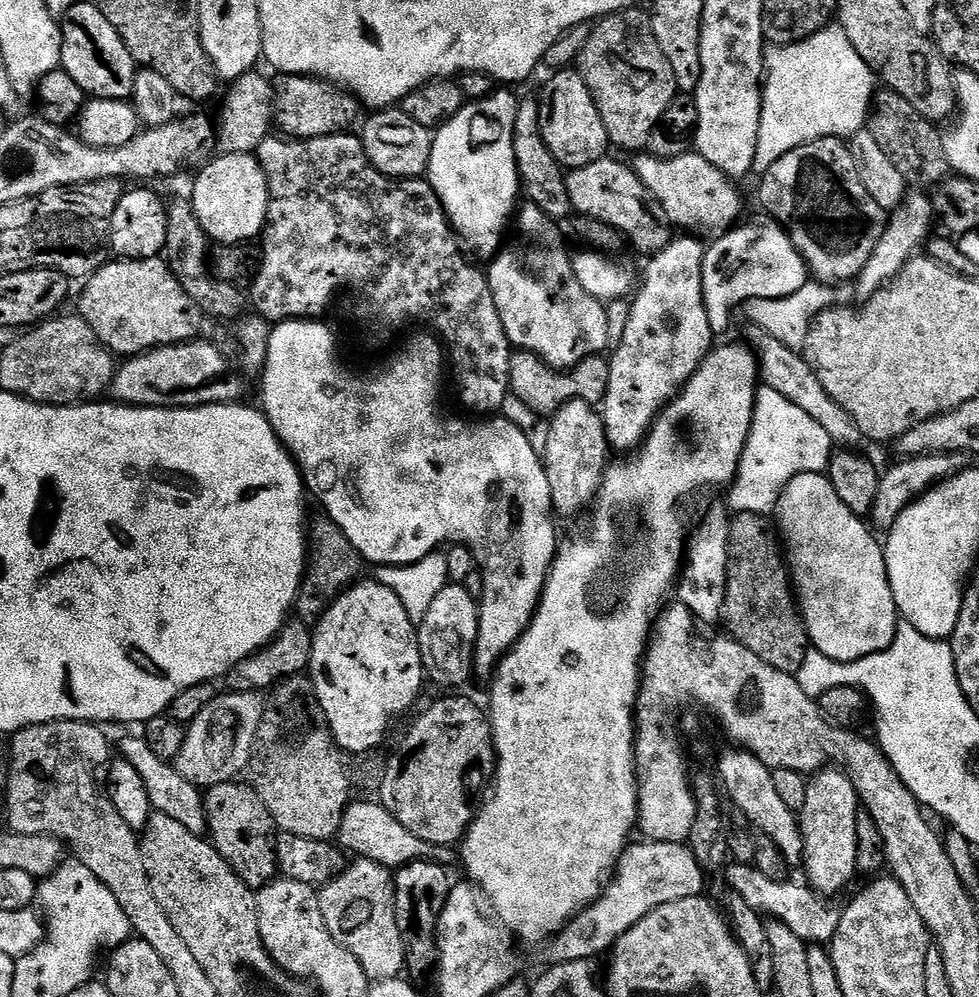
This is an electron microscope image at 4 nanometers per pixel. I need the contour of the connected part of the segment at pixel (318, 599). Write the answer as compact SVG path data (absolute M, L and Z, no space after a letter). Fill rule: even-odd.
M320 514L316 521L309 523L306 528L306 567L304 581L300 583L300 593L296 595L294 605L298 620L307 625L319 624L324 611L330 607L353 584L361 579L360 567L365 567L366 561L342 534L342 530L327 515Z

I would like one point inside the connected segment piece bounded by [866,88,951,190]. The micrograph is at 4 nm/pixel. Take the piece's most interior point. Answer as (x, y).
(911, 144)

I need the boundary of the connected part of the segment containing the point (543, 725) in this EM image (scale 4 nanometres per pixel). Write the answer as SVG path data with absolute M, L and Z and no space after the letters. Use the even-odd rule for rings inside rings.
M724 344L721 348L716 346L709 351L700 364L700 369L688 379L679 394L657 416L638 451L621 459L624 460L621 464L609 463L605 467L604 477L600 479L600 486L596 490L588 529L585 532L574 533L569 540L559 541L556 559L553 560L552 568L548 571L548 580L544 584L544 592L540 595L540 604L536 607L536 613L532 615L532 621L521 634L519 642L496 665L495 673L490 680L492 683L490 723L496 781L492 784L492 797L489 798L488 804L482 805L473 815L472 825L468 827L467 834L460 841L458 851L460 851L460 860L464 863L464 872L468 875L465 877L479 887L487 903L492 903L497 916L495 919L505 929L508 927L520 940L529 940L532 944L538 943L539 940L542 940L541 942L552 940L575 914L600 897L602 885L613 875L620 856L630 844L628 835L634 832L638 824L636 803L640 793L636 767L636 698L640 694L642 661L652 626L665 607L669 599L667 596L671 592L673 595L674 585L682 571L682 561L686 556L686 532L684 536L684 516L680 513L680 507L691 496L696 496L707 488L727 489L735 479L739 470L740 456L751 432L757 389L757 355L751 347Z

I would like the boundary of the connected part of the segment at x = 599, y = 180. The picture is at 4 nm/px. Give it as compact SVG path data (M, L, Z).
M605 158L590 166L571 169L567 173L568 198L573 213L612 227L623 239L633 244L644 258L657 256L674 239L674 228L661 205L648 193L635 171L613 158Z

